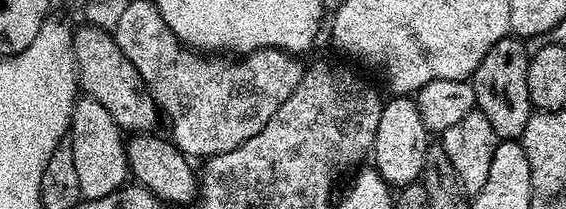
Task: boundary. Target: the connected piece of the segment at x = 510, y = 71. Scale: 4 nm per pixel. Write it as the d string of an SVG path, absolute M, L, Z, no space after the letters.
M509 36L484 58L480 58L480 66L476 66L472 83L474 85L474 102L477 111L488 118L492 130L496 130L499 141L518 140L524 134L524 126L528 126L528 118L532 114L532 105L528 98L528 66L530 65L531 53L521 39L516 36Z

